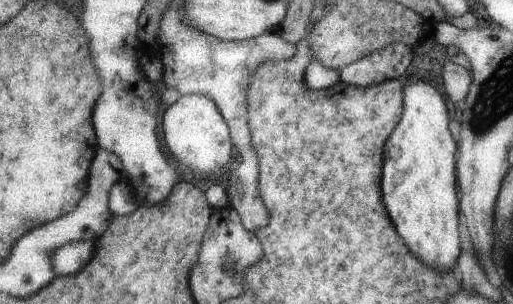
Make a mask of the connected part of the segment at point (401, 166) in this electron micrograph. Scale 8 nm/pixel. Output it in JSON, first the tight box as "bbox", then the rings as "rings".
{"bbox":[384,82,465,271],"rings":[[[414,82],[406,85],[405,112],[401,123],[387,141],[386,164],[384,164],[384,196],[390,208],[392,220],[398,224],[398,232],[406,240],[407,245],[421,258],[425,264],[432,265],[439,271],[452,270],[461,256],[461,245],[465,237],[458,171],[459,142],[455,130],[450,126],[450,112],[444,96],[428,82]]]}

